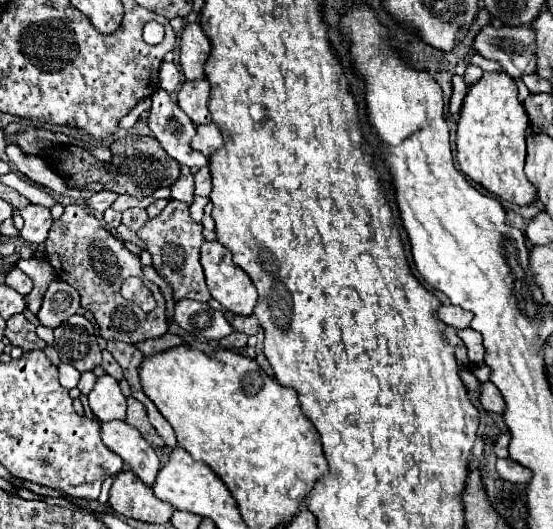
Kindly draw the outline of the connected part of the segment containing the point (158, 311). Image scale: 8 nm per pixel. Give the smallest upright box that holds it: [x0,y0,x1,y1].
[45,205,167,343]

